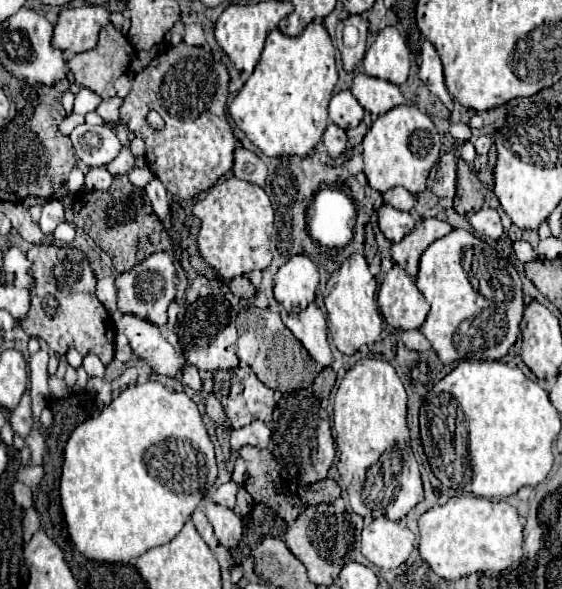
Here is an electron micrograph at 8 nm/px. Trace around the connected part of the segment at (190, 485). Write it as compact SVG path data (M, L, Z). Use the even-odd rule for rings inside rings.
M157 381L121 391L99 417L79 425L65 445L59 497L67 531L77 551L93 561L129 563L145 551L169 543L207 491L209 469L215 469L211 457L215 459L215 453L203 419L185 393L171 391Z

